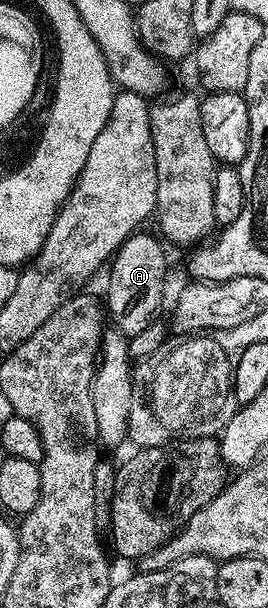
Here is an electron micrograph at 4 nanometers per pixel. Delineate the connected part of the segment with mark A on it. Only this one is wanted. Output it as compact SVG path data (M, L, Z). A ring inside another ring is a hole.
M144 233L131 234L112 255L110 265L107 267L109 270L106 310L107 313L108 310L112 313L111 323L115 329L125 336L142 332L142 328L146 328L146 324L153 322L159 315L156 313L164 302L164 281L168 278L168 258L164 255L165 243L155 233L154 235Z

